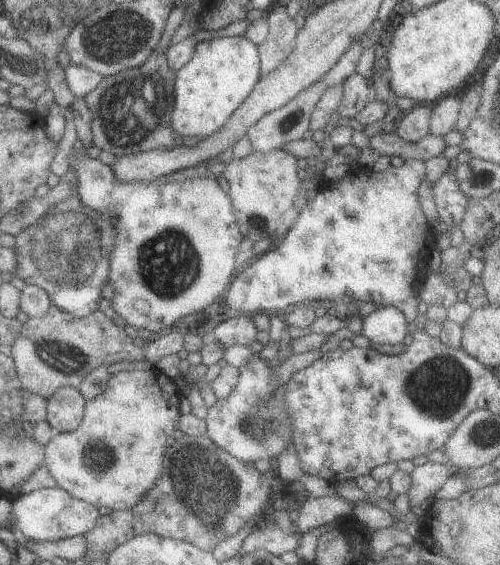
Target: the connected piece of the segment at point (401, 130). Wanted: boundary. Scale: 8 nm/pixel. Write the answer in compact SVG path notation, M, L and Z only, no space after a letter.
M419 103L413 104L410 109L403 112L397 122L396 130L403 142L415 142L428 133L428 120L431 109L431 104Z

